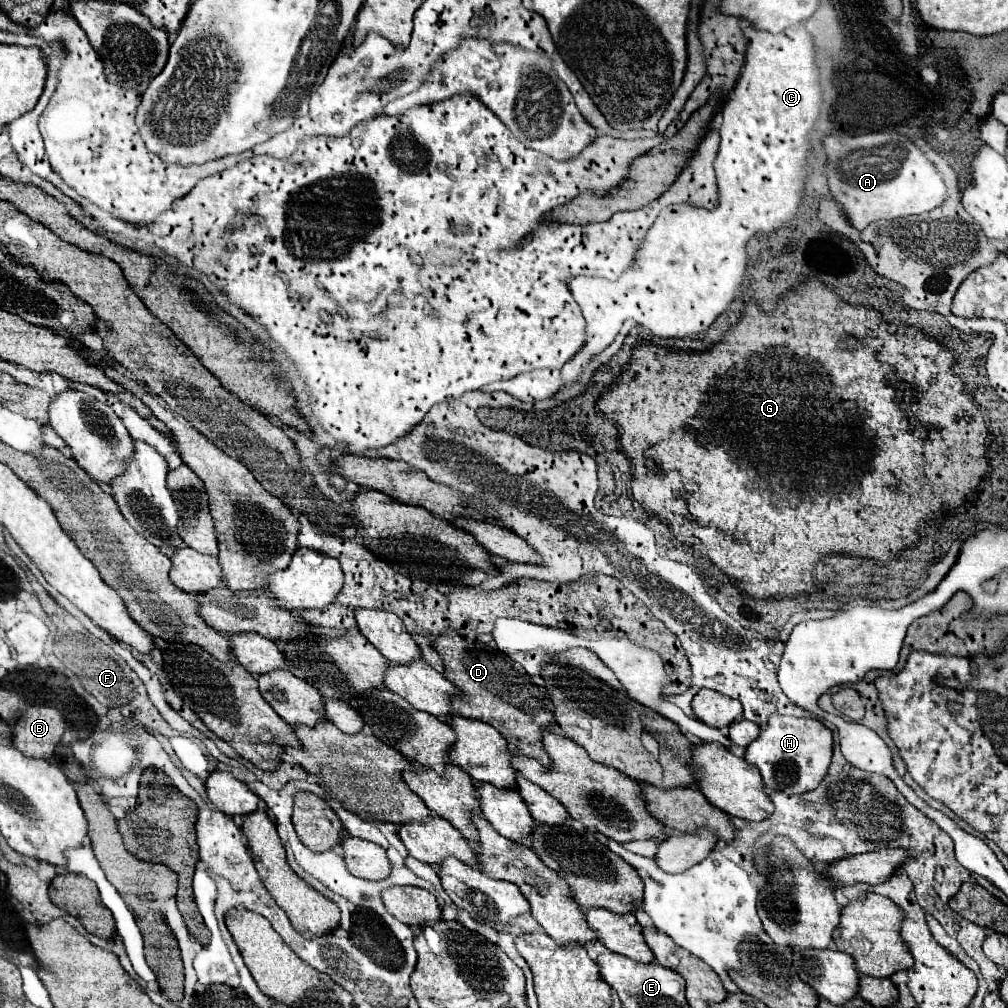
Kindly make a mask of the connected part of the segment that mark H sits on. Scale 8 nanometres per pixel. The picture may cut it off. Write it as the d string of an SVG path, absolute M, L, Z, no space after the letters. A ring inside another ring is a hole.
M771 715L759 737L747 745L745 759L759 767L767 789L783 793L805 793L819 787L829 769L831 751L831 731L821 721Z

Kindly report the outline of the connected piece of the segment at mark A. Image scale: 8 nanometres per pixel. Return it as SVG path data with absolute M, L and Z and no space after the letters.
M895 131L865 135L827 135L821 139L827 155L825 173L831 195L855 229L879 219L897 219L935 209L945 199L945 183L931 161Z

